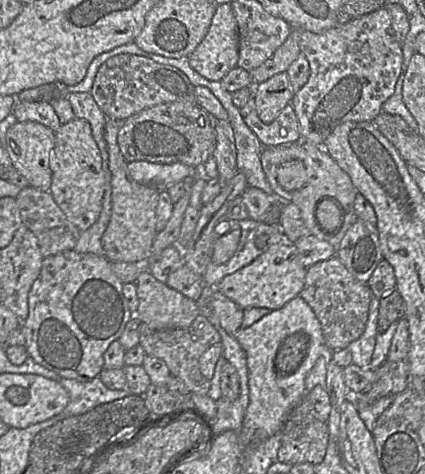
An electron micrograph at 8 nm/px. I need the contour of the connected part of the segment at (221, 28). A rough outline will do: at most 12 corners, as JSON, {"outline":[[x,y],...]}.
{"outline":[[231,3],[217,5],[208,33],[188,56],[209,81],[237,66]]}

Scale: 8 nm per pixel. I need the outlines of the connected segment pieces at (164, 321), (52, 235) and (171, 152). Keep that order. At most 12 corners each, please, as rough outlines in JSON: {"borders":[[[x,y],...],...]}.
{"borders":[[[143,269],[136,316],[155,330],[188,328],[196,301]],[[49,191],[15,199],[44,258],[74,250],[81,232]],[[169,102],[121,123],[127,163],[181,163],[201,173],[215,119]]]}

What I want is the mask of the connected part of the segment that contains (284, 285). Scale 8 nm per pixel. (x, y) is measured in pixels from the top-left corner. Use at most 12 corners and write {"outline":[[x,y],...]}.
{"outline":[[294,243],[271,246],[214,289],[247,308],[277,310],[300,294]]}

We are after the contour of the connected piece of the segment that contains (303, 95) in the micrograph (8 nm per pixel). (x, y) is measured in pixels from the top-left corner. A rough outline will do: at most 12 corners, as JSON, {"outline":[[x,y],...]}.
{"outline":[[385,6],[301,31],[302,141],[372,122],[394,93],[402,45]]}

